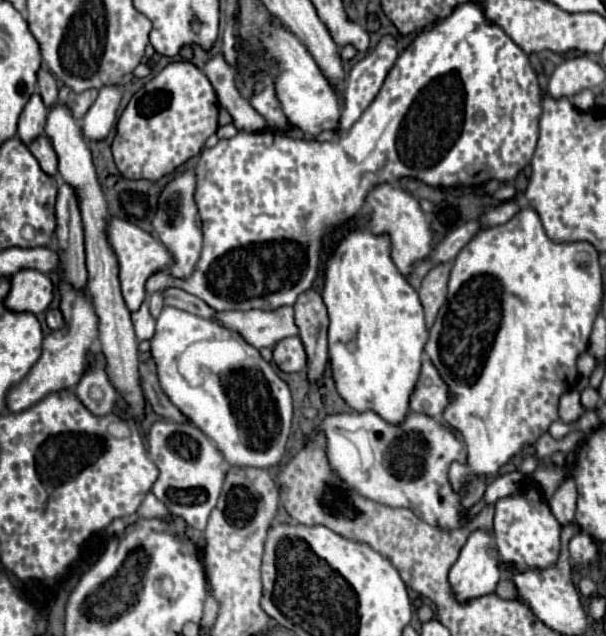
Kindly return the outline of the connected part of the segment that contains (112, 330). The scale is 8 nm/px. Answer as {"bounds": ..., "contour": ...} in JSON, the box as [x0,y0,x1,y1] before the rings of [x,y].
{"bounds":[45,102,143,418],"contour":[[[55,102],[49,106],[47,122],[45,122],[45,136],[51,140],[53,150],[59,158],[61,180],[75,190],[75,196],[79,200],[79,210],[81,210],[83,230],[85,230],[85,260],[87,260],[87,274],[89,274],[87,288],[89,288],[95,312],[99,316],[99,342],[105,354],[105,360],[107,360],[107,374],[111,382],[115,384],[115,388],[119,388],[119,392],[123,392],[123,398],[129,402],[129,412],[141,418],[143,416],[143,394],[141,394],[139,374],[137,374],[137,336],[133,330],[131,312],[125,306],[125,300],[121,294],[119,262],[107,238],[109,208],[107,208],[107,200],[103,196],[101,184],[97,180],[91,150],[85,142],[85,136],[81,134],[79,122],[73,118],[71,110],[63,102]]]}

